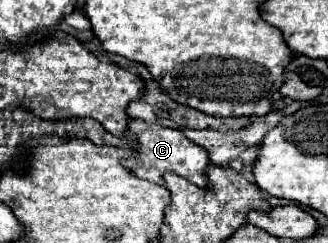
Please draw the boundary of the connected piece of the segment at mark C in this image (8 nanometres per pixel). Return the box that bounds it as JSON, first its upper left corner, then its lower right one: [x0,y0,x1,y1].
[123,119,211,187]

